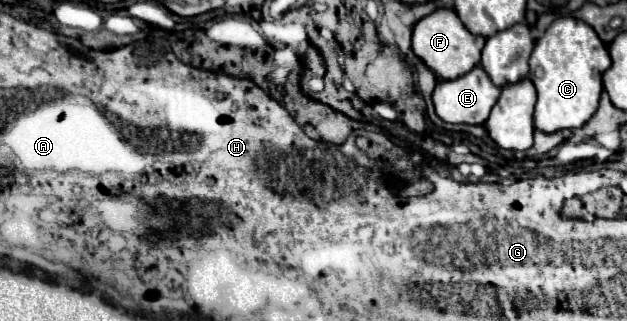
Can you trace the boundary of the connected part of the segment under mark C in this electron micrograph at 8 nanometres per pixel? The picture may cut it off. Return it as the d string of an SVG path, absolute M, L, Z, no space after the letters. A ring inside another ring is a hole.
M558 18L536 42L530 56L530 80L538 90L534 126L552 134L564 128L584 126L598 110L602 94L602 74L610 68L608 48L594 28L576 18Z

